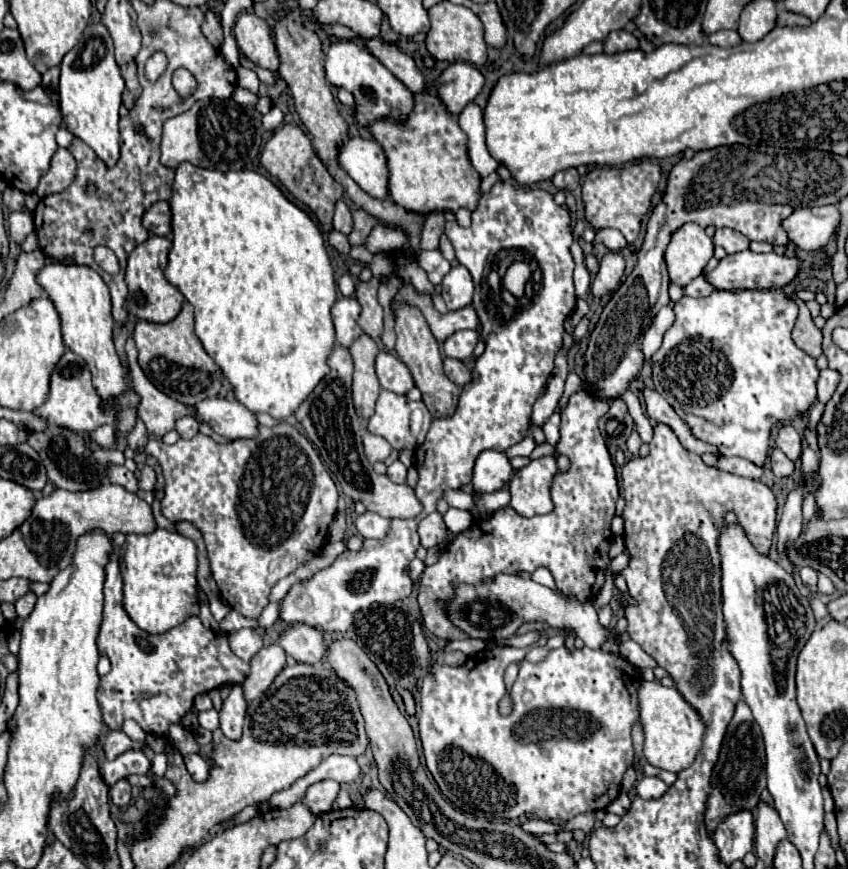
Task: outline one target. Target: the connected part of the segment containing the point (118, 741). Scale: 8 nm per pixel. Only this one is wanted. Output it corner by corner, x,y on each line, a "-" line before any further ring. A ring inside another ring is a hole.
111,731
103,741
103,751
107,759
115,759
119,753
125,753
133,747
133,741
125,735
125,731

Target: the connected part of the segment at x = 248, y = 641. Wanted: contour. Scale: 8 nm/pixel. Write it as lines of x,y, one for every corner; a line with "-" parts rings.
241,629
229,637
229,645
237,657
249,661
263,647
263,641
253,629

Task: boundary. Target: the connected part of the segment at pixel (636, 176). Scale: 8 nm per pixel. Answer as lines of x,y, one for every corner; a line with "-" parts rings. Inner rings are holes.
649,161
635,163
631,167
601,167
593,169
583,183
583,203
585,203
585,219
593,229
613,227
619,229
627,243
633,243
641,231
643,215
651,207
651,197
661,179
659,165

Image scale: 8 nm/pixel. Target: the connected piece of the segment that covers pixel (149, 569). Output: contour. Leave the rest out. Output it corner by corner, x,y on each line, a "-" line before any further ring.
157,527
147,535
127,533
123,544
123,605
129,617
151,635
165,633
185,619
199,615
197,591
197,547
189,537

